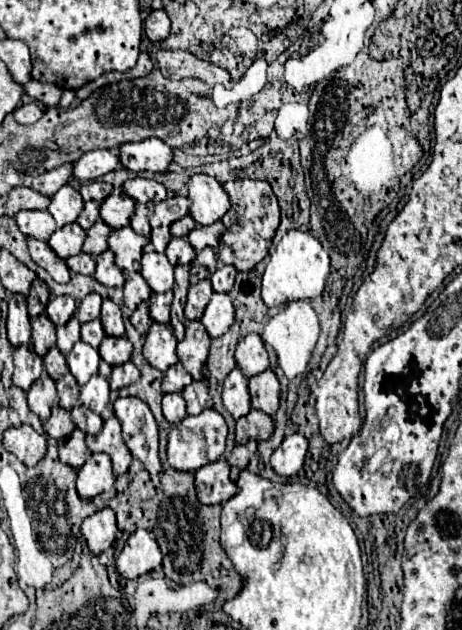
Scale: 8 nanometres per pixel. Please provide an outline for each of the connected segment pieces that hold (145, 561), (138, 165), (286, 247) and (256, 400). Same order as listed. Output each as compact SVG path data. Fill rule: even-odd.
M138 529L136 533L132 533L116 559L118 573L126 579L138 579L140 575L146 575L160 567L160 563L160 547L156 545L152 533L146 529Z
M144 139L138 143L120 145L120 163L134 173L166 173L172 157L172 147L160 139Z
M292 229L270 251L270 261L262 275L262 301L268 307L276 307L298 299L314 299L322 293L328 273L330 273L330 259L320 241L314 239L310 233Z
M266 369L248 379L248 389L252 397L252 407L264 411L266 415L274 415L280 403L280 383L274 371Z

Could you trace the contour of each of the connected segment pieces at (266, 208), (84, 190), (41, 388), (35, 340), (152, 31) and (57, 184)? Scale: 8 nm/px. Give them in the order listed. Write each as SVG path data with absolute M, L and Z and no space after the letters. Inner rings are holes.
M236 179L224 183L224 189L230 195L232 207L222 217L222 223L226 225L226 233L220 239L218 259L226 265L234 265L238 271L250 271L270 251L272 237L280 225L280 207L270 183L266 181Z
M90 181L80 187L80 193L82 193L84 201L90 201L90 199L104 201L112 193L112 185L104 183L104 181Z
M44 371L40 375L40 381L36 381L28 391L28 405L42 421L46 421L50 417L50 409L54 403L56 403L56 383Z
M46 313L32 319L32 347L36 355L44 357L46 351L56 343L56 327Z
M164 9L152 11L144 19L144 33L150 41L164 41L170 35L170 19Z
M66 163L66 165L60 165L60 167L44 173L44 175L34 177L32 189L38 191L38 193L42 193L42 195L52 197L62 185L68 183L70 177L72 177L72 163Z

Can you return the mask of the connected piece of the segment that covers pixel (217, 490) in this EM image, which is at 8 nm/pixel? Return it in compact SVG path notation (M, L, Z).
M220 459L214 463L208 463L196 471L196 495L198 501L204 505L216 505L226 503L238 489L228 477L230 465Z

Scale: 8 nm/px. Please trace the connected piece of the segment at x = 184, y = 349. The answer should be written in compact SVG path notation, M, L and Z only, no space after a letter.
M190 321L186 325L186 337L178 343L176 353L178 353L178 359L182 361L184 369L196 381L202 379L202 367L208 357L208 347L210 347L210 337L208 337L204 325L200 321Z

